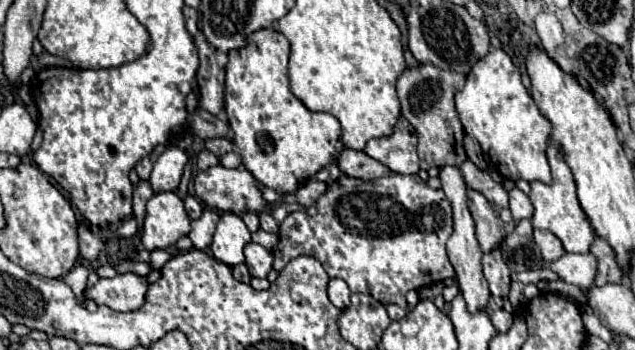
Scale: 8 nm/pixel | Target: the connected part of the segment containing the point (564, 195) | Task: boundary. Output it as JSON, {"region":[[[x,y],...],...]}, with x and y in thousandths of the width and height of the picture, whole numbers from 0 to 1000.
{"region":[[[865,409],[861,454],[865,454],[865,471],[868,471],[871,523],[868,529],[858,529],[852,517],[836,523],[833,569],[843,591],[836,637],[839,637],[843,654],[858,654],[858,660],[874,666],[883,683],[893,723],[928,723],[928,711],[937,689],[937,654],[931,654],[931,631],[924,631],[924,614],[918,609],[918,591],[912,586],[902,494],[899,494],[896,471],[890,466],[890,454],[887,454],[887,443],[883,443],[883,431],[874,409]]]}

